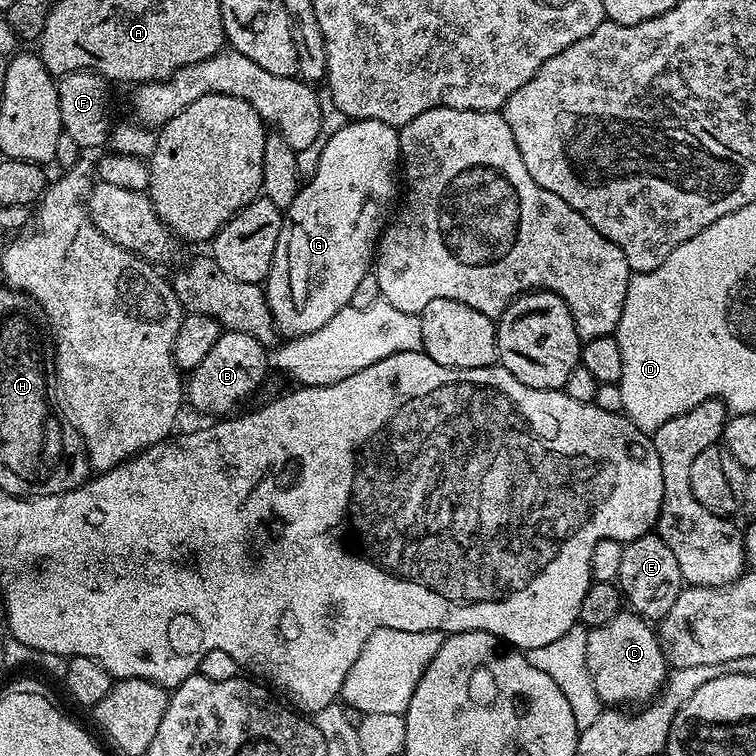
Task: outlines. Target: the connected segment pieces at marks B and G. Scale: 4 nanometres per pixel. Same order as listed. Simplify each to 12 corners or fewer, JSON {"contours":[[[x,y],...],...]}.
{"contours":[[[221,331],[187,403],[227,417],[270,372],[265,344]],[[348,120],[286,210],[284,338],[355,301],[398,200],[400,133]]]}

